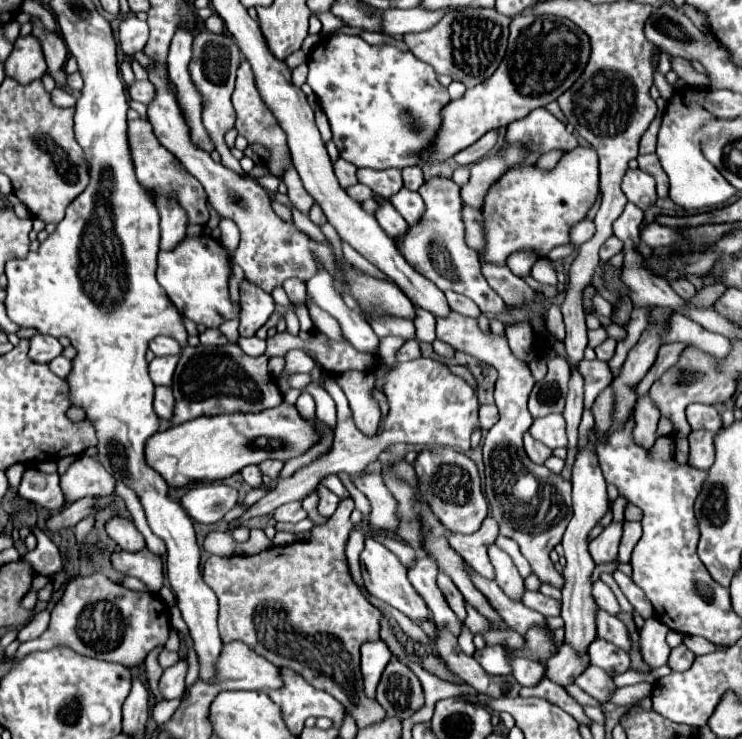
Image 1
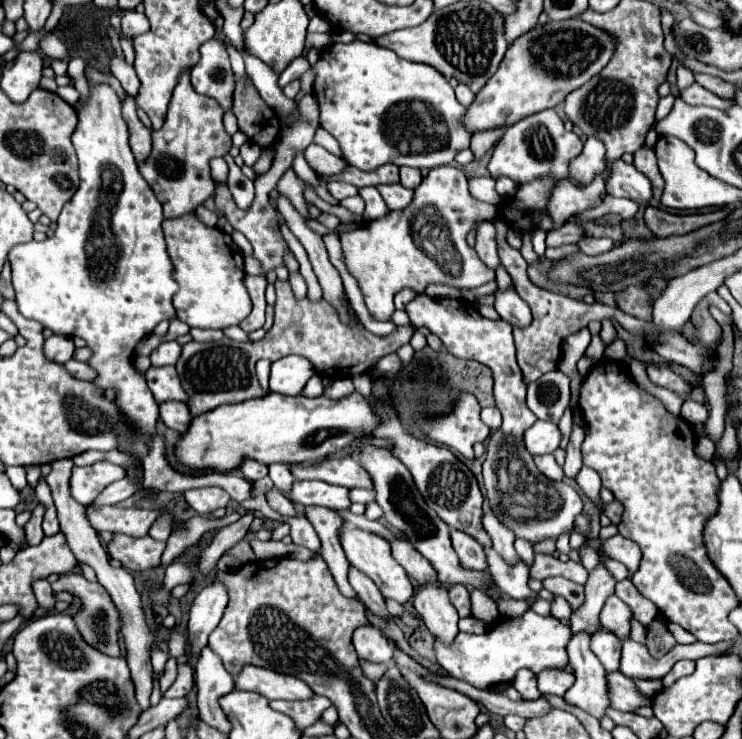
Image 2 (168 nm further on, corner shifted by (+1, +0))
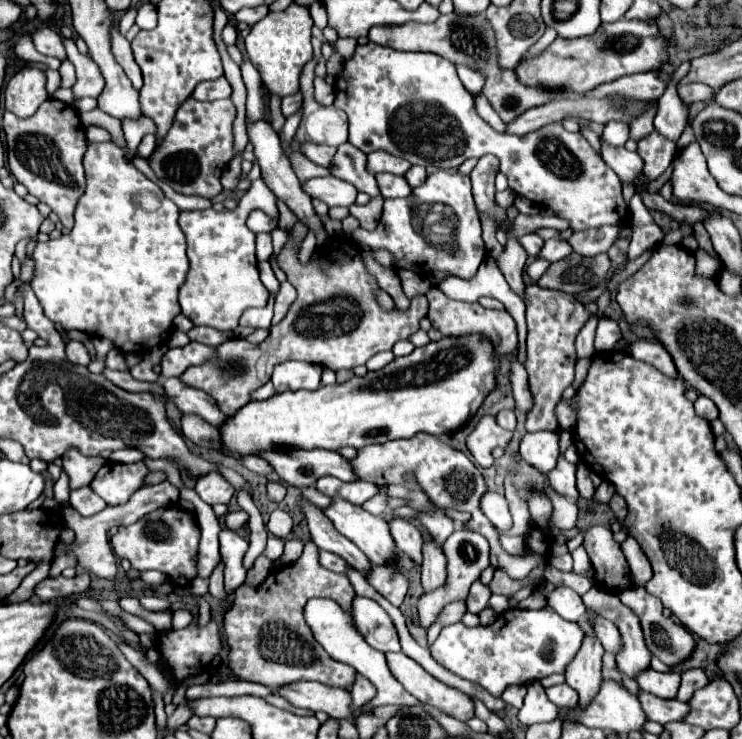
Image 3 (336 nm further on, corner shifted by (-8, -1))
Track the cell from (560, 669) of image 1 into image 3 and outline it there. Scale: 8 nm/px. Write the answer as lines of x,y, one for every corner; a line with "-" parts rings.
558,684
546,690
546,696
550,702
554,702
558,708
572,708
578,704
578,694
568,684

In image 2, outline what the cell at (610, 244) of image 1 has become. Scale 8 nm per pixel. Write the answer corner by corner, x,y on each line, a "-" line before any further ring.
583,237
579,241
579,247
585,255
601,255
613,249
613,241
609,237

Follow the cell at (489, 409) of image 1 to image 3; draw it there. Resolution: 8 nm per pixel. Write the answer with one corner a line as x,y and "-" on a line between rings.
502,410
498,416
496,416
498,424
506,430
514,430
516,428
516,414
512,410

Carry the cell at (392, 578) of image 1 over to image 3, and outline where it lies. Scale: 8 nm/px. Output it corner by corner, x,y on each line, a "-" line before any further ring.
338,496
332,498
332,504
322,510
334,524
334,528
352,540
374,564
386,564
394,556
396,544
390,536
386,518
366,512
362,506
350,504

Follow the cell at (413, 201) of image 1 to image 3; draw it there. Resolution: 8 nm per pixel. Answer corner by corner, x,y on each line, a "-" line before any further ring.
378,174
378,188
384,198
406,198
410,196
412,188
406,184
404,176
394,176
394,174

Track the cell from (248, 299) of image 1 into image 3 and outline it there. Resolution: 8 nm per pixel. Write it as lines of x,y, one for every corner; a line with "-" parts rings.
270,296
268,304
264,308
252,308
240,316
240,326
252,326
252,328
270,328
272,320
272,306
274,298

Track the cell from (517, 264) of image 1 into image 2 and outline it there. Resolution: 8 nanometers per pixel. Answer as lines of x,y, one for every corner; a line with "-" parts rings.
601,173
595,177
593,183
585,187
577,187
569,179
561,179
553,189
553,195
547,205
547,211
553,219
553,229
561,227
575,215
597,207
603,201
603,193
605,193
605,181

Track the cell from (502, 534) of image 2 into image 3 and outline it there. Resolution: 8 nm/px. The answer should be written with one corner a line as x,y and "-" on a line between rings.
484,492
480,500
480,510
484,516
498,528
498,530
510,530
512,528
512,516
508,512
508,502
498,492

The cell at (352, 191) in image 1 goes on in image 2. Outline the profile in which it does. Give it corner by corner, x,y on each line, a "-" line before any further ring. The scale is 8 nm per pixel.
331,181
331,183
327,183
327,189
329,189
329,193
331,193
337,201
341,201
341,199
345,199
345,197
355,197
355,195
359,193
357,187
353,187
353,185
349,185
349,183
341,183
341,181

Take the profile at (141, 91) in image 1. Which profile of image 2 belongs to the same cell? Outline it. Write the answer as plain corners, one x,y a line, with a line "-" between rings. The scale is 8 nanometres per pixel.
113,57
113,59
111,59
111,73
121,81
123,89
125,89
131,97
137,95
141,83
139,83
137,73
135,73
135,69
133,69
131,65
127,65
125,61
119,61
117,57

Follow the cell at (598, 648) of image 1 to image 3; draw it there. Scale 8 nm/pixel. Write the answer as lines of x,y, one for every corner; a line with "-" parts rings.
594,618
594,620
592,620
592,626
594,626
594,632
596,632
598,640
602,642
604,650
616,654
616,652
620,650
620,646
622,646
616,624
610,622
610,620
604,620
604,618

